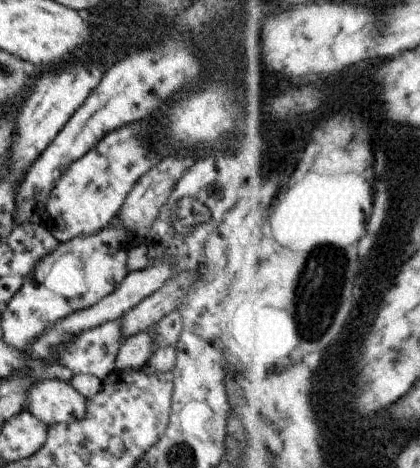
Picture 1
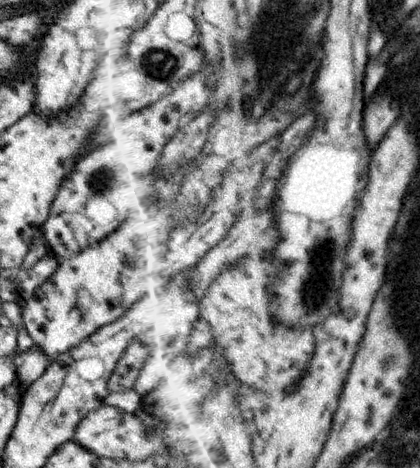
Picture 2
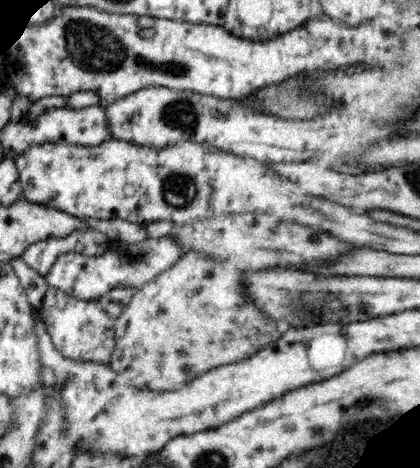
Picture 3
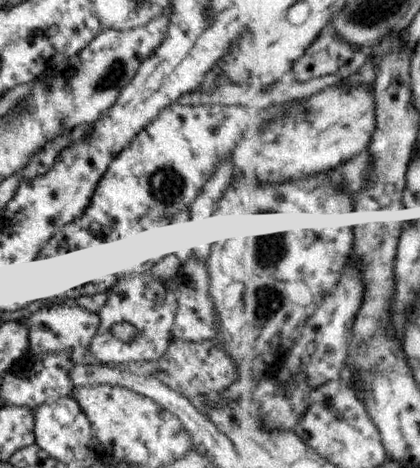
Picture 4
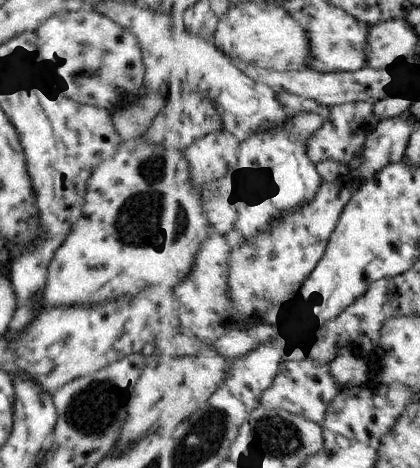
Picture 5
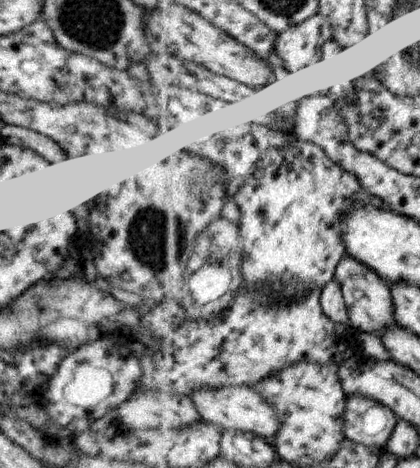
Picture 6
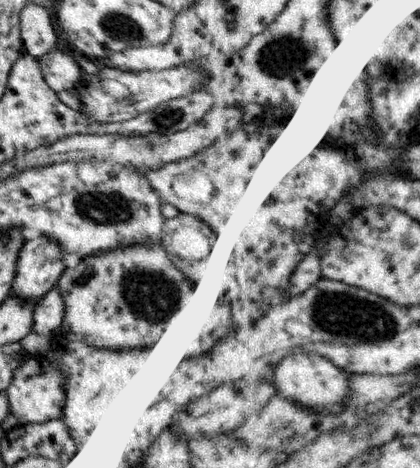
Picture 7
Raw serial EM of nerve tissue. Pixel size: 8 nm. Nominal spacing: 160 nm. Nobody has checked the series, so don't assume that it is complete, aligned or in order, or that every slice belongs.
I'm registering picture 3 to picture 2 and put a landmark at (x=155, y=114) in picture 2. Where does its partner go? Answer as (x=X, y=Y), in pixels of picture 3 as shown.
(x=250, y=126)

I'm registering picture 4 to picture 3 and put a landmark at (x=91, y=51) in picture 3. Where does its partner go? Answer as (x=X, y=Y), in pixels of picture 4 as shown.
(x=6, y=144)

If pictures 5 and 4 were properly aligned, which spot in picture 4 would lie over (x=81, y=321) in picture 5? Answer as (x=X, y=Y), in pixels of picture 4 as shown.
(x=339, y=131)

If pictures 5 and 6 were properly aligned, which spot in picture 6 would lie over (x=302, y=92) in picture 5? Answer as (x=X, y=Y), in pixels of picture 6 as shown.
(x=302, y=376)

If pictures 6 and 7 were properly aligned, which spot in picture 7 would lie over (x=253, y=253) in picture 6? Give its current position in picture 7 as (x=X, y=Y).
(x=152, y=250)

